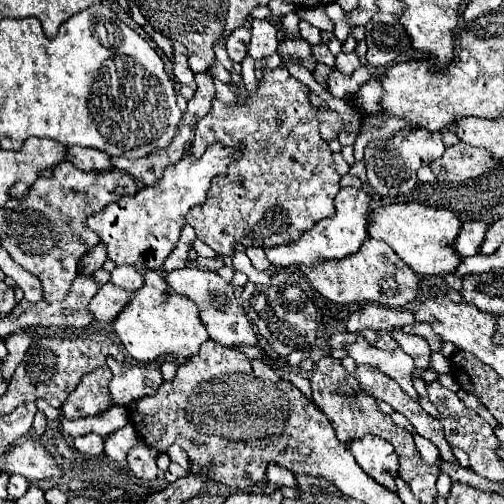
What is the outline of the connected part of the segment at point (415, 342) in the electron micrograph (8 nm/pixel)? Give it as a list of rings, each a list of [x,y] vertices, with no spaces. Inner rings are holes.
[[[394,332],[392,334],[396,338],[396,342],[400,344],[400,348],[412,356],[414,364],[418,370],[426,370],[430,366],[430,346],[422,336],[412,336],[412,334],[402,334],[402,332]]]

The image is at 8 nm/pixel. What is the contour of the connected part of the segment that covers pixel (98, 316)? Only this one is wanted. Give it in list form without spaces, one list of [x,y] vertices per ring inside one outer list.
[[[108,282],[108,284],[100,286],[96,296],[88,304],[88,312],[94,316],[94,320],[112,322],[118,316],[120,308],[130,300],[130,294],[132,292],[116,288],[112,282]]]

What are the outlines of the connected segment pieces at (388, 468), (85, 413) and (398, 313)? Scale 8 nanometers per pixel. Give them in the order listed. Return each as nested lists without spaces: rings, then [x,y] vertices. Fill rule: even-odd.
[[[364,436],[350,444],[350,452],[366,474],[370,474],[378,484],[394,490],[394,480],[398,476],[398,456],[392,444],[382,438]]]
[[[102,366],[96,368],[94,372],[86,374],[78,388],[68,396],[66,404],[62,406],[62,414],[68,420],[78,420],[78,418],[88,418],[88,416],[98,416],[112,408],[110,400],[100,400],[100,398],[110,398],[110,368]]]
[[[366,304],[360,310],[350,314],[346,322],[346,330],[348,332],[356,332],[362,328],[390,330],[392,326],[404,326],[404,324],[414,324],[414,316],[408,308],[388,308],[378,304]]]

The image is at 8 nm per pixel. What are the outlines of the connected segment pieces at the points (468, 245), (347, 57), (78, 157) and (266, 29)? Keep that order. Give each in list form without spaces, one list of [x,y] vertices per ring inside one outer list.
[[[472,220],[472,222],[464,222],[460,236],[454,240],[454,248],[460,256],[474,256],[478,254],[478,248],[482,246],[484,234],[486,234],[488,224],[482,220]]]
[[[356,52],[338,54],[338,56],[336,56],[336,68],[338,68],[342,74],[350,74],[350,72],[354,72],[358,66],[360,66],[360,60],[358,60],[358,54],[356,54]]]
[[[72,146],[68,148],[68,162],[72,162],[76,168],[84,170],[84,172],[108,172],[114,170],[112,166],[112,156],[100,150],[92,150],[92,148],[80,148],[80,146]]]
[[[252,20],[252,40],[248,46],[248,54],[254,60],[274,54],[276,46],[278,46],[276,34],[278,34],[276,26],[270,24],[268,20]]]

